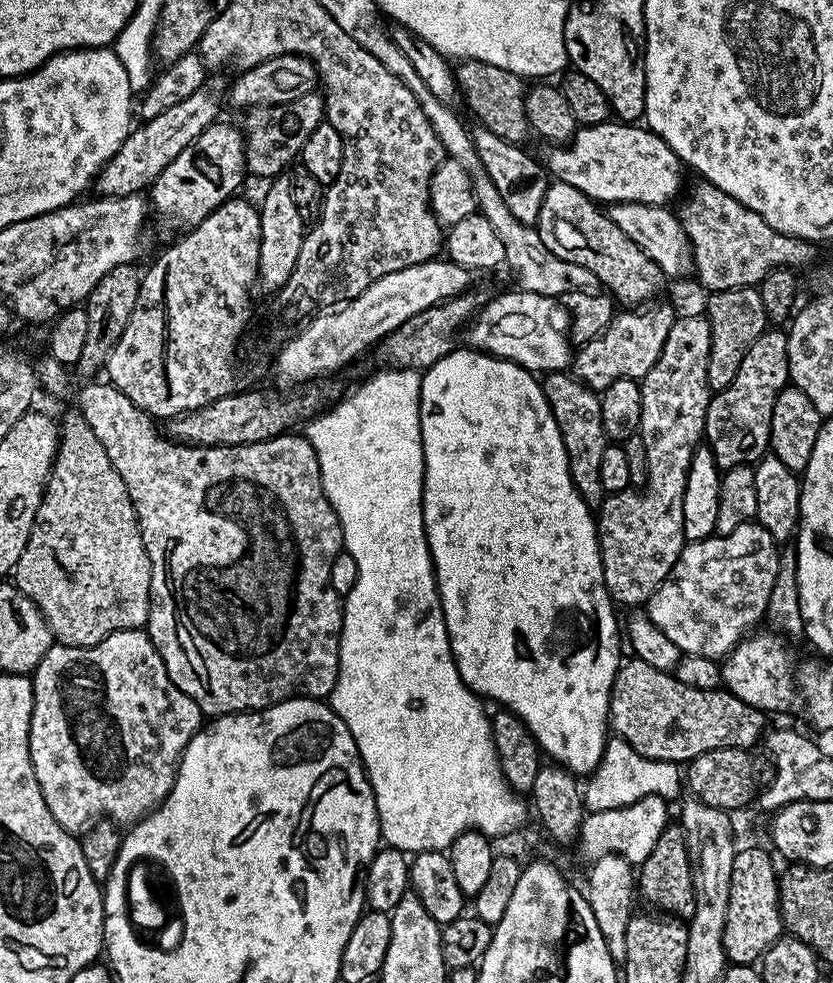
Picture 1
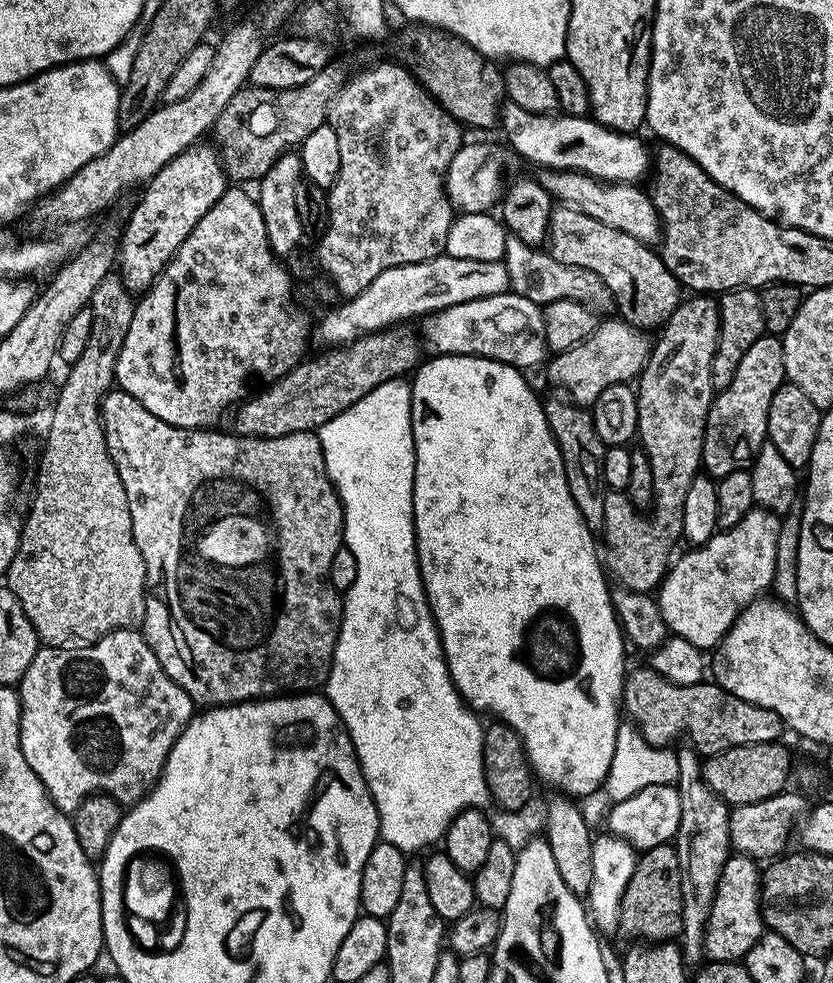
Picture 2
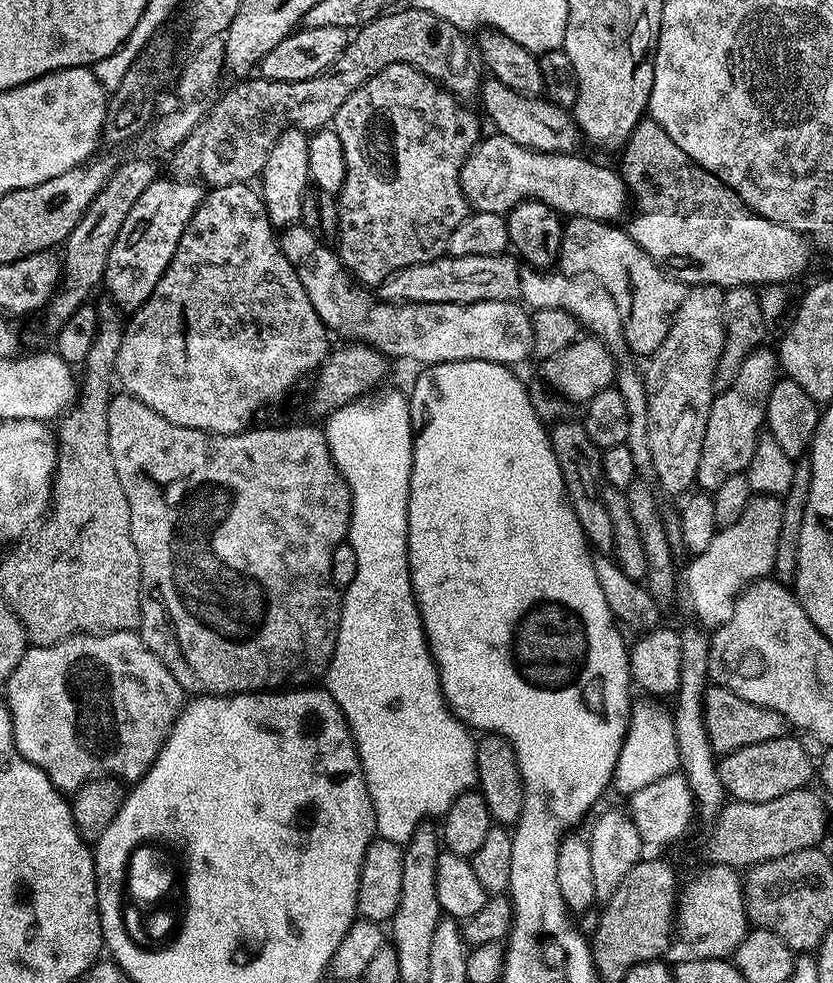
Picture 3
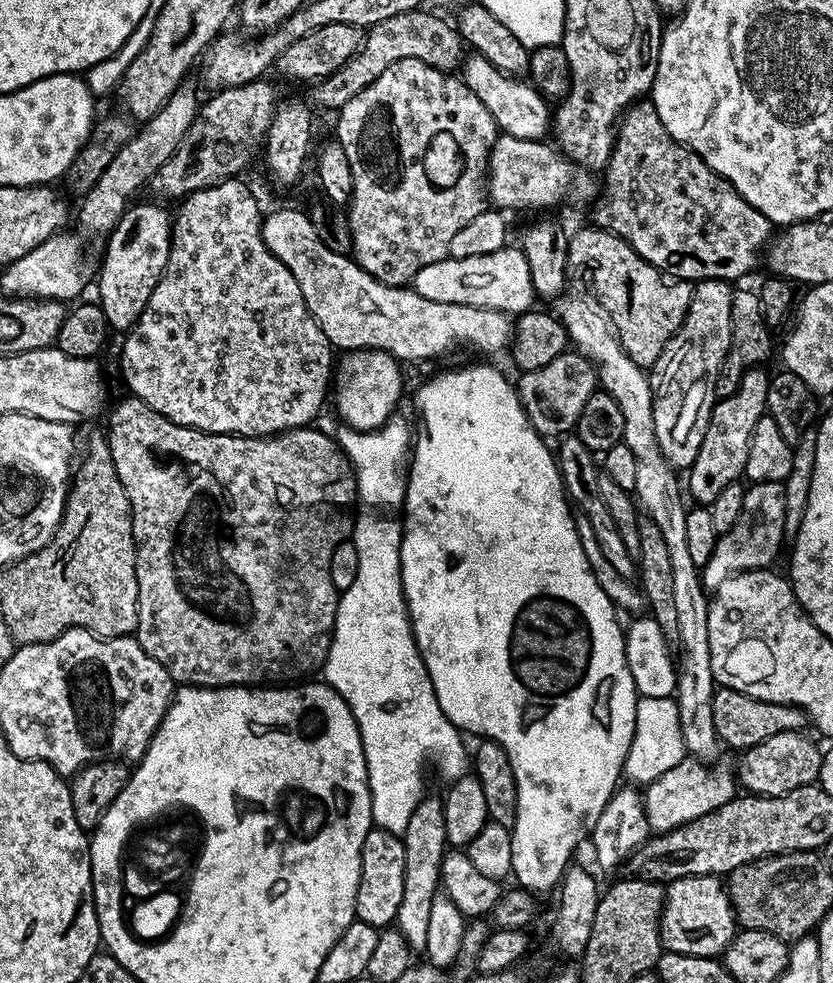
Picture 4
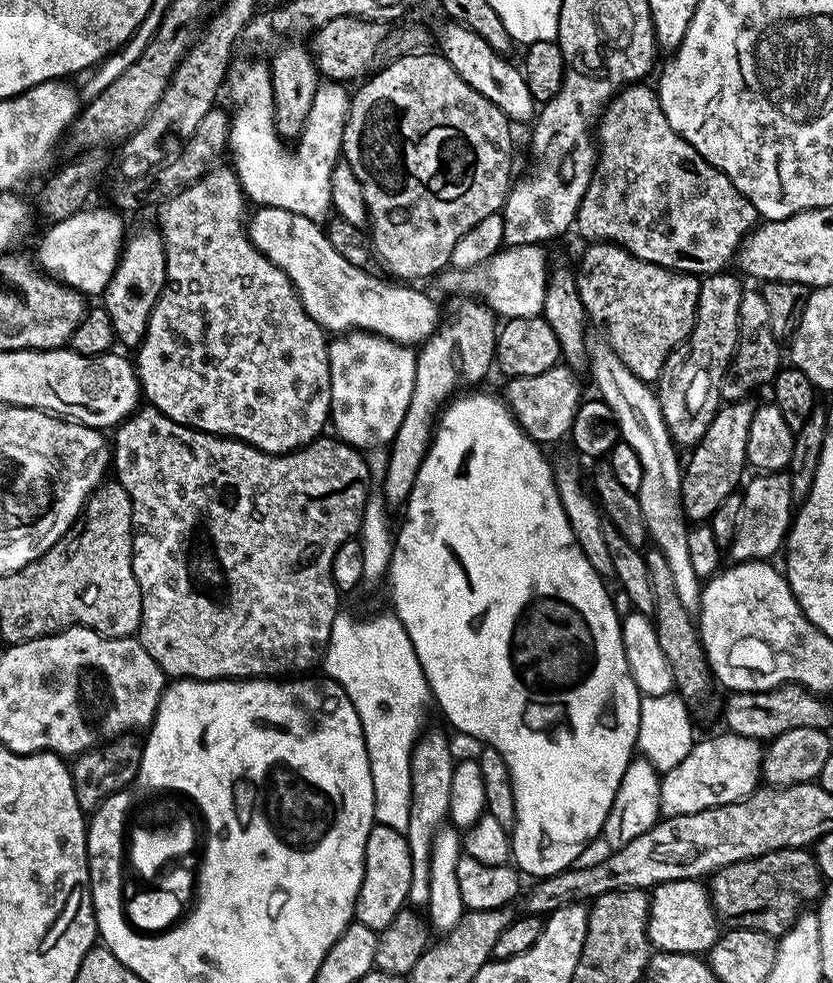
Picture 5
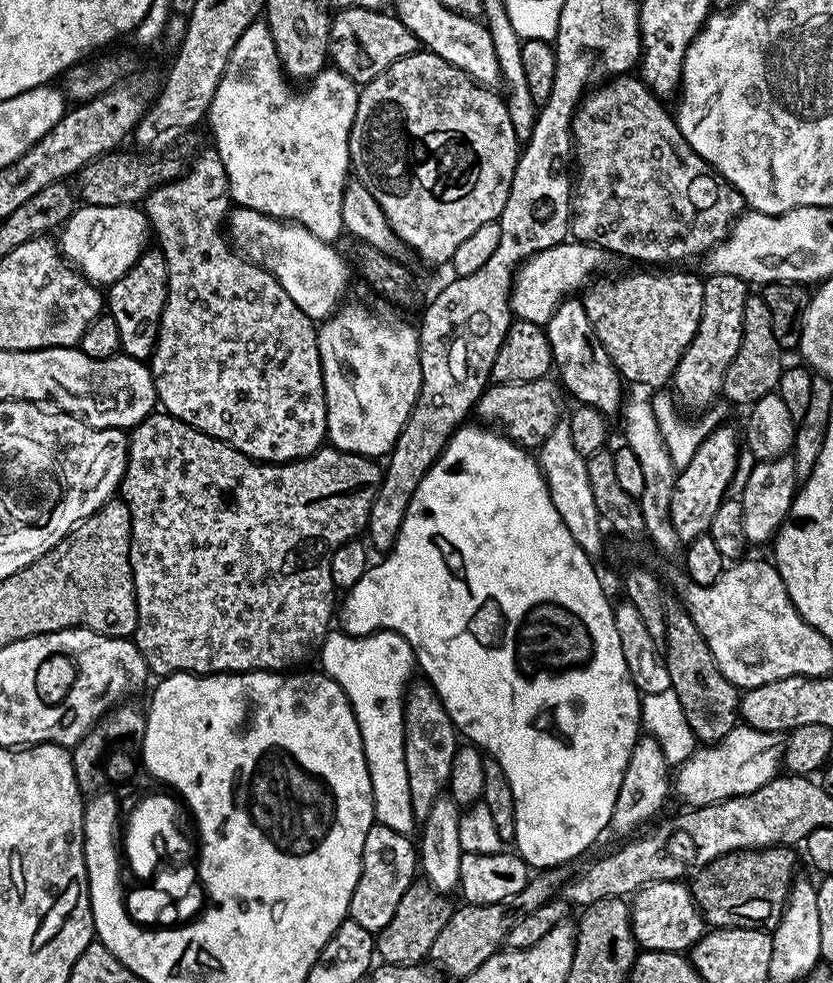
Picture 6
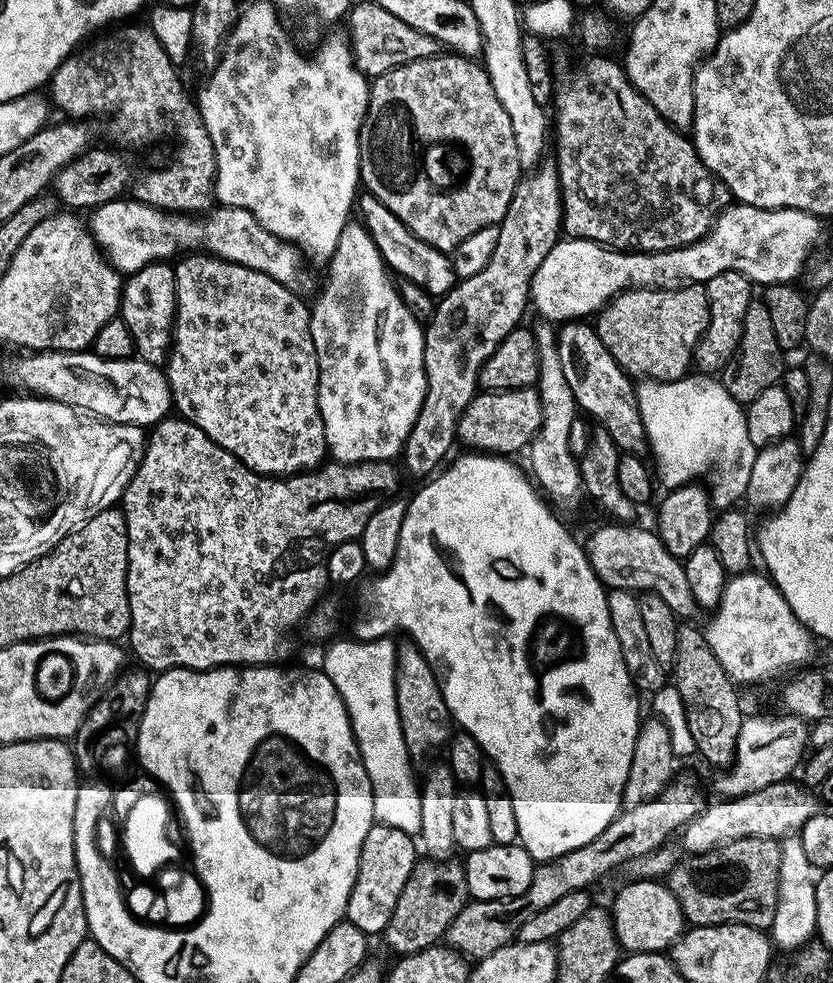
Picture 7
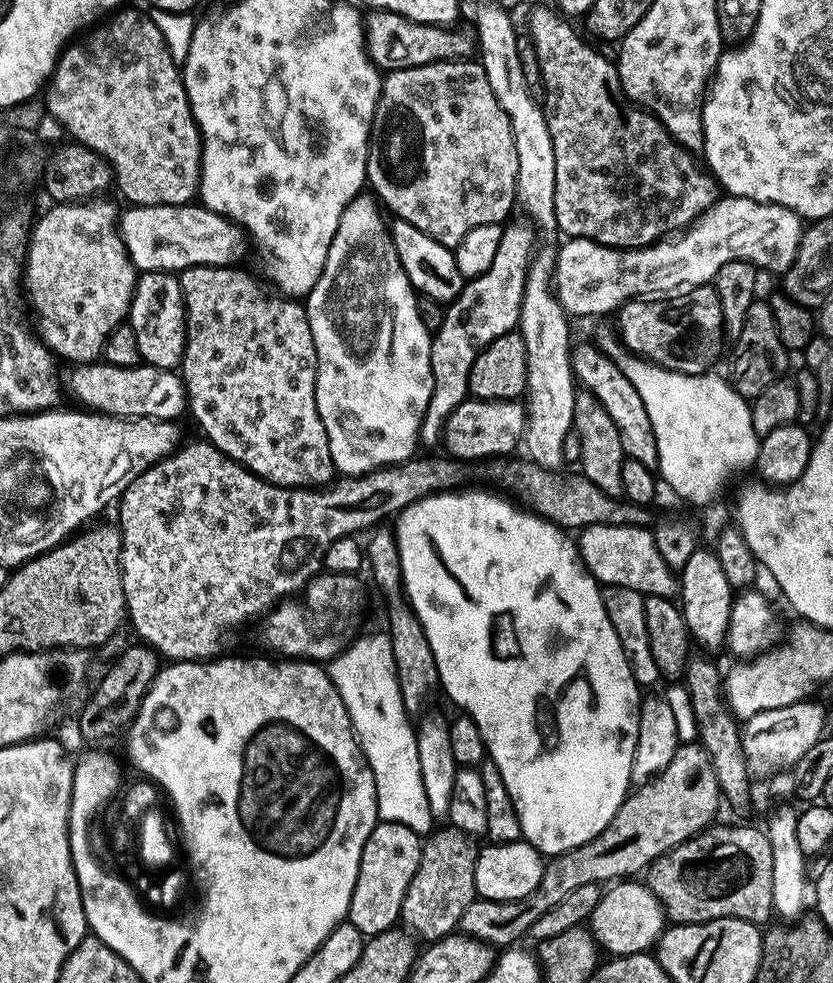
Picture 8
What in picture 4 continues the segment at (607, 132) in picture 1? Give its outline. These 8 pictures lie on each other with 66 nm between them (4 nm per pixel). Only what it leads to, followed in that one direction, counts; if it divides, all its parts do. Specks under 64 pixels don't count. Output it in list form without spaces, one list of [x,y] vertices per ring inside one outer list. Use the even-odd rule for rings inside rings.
[[[469,55],[462,64],[462,79],[478,100],[490,111],[497,127],[508,136],[527,140],[544,140],[550,132],[550,104],[532,87],[527,79],[507,76],[498,66],[486,62],[486,58]]]

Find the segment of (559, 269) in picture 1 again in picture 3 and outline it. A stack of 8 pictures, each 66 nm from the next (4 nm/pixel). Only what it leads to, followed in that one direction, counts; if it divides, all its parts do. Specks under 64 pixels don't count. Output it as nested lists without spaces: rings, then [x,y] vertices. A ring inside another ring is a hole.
[[[531,266],[521,267],[519,299],[532,310],[566,310],[575,320],[580,321],[591,335],[602,338],[613,354],[628,352],[628,344],[624,340],[622,330],[622,318],[618,318],[618,306],[614,306],[610,290],[606,290],[606,286],[602,286],[599,280],[587,274],[569,274],[564,270],[541,270]]]

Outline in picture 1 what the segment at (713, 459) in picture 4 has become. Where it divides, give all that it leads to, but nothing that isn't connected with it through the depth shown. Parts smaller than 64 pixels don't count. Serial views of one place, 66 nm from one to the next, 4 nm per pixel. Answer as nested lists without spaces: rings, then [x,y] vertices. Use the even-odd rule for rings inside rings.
[[[772,326],[761,334],[754,346],[750,346],[746,358],[742,358],[742,366],[738,366],[738,374],[734,374],[734,382],[726,386],[726,390],[715,393],[705,411],[703,439],[720,469],[743,464],[752,466],[764,459],[769,451],[774,398],[778,398],[788,383],[788,334]]]

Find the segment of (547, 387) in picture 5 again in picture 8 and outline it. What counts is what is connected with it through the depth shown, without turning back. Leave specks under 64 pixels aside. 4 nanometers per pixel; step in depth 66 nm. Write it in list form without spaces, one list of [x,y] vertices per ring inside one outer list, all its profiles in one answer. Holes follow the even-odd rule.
[[[469,398],[462,401],[458,410],[454,410],[454,414],[450,414],[450,418],[446,418],[442,448],[447,455],[461,462],[469,462],[468,460],[484,462],[489,458],[508,458],[515,453],[512,452],[515,448],[521,447],[527,425],[528,409],[520,400],[477,400]]]

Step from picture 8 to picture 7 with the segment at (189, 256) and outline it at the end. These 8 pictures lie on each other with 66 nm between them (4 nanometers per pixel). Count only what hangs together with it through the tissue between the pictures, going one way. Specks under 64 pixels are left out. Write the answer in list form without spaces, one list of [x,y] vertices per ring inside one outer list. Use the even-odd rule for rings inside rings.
[[[121,198],[100,205],[91,216],[92,237],[108,263],[121,274],[131,274],[147,264],[168,262],[185,254],[207,254],[258,270],[293,290],[300,290],[308,280],[304,273],[306,260],[300,249],[291,240],[270,234],[250,210],[216,206],[203,214],[181,214],[164,212],[135,198]]]

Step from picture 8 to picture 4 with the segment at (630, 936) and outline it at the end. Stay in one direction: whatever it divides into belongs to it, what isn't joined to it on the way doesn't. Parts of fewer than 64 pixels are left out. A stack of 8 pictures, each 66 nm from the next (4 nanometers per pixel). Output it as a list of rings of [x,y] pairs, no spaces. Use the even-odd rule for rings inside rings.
[[[683,876],[671,881],[664,894],[664,908],[660,911],[660,943],[669,952],[691,956],[719,957],[738,931],[732,900],[725,881],[718,876]]]

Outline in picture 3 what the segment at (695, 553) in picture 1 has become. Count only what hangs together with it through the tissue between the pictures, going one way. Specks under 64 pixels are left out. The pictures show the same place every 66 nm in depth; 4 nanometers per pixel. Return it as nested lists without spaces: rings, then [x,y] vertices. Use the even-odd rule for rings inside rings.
[[[753,494],[750,502],[746,502],[746,510],[742,510],[742,518],[734,526],[719,529],[714,534],[714,542],[702,554],[689,559],[688,569],[682,572],[682,596],[688,599],[688,608],[696,615],[697,625],[708,630],[719,628],[730,618],[737,596],[749,584],[772,576],[783,509],[781,497]]]

